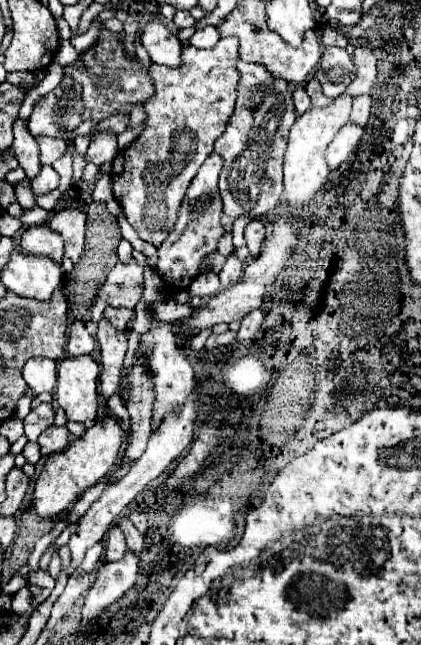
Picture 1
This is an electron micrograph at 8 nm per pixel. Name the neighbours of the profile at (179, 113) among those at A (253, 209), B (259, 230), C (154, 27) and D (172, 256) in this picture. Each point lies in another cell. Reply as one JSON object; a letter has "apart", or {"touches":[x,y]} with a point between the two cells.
{"A":{"touches":[234,106]},"B":"apart","C":{"touches":[172,67]},"D":{"touches":[183,197]}}

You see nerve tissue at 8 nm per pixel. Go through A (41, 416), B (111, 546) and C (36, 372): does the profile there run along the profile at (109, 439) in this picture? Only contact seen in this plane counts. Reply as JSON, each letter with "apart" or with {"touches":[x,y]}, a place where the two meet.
{"A":"apart","B":"apart","C":"apart"}

